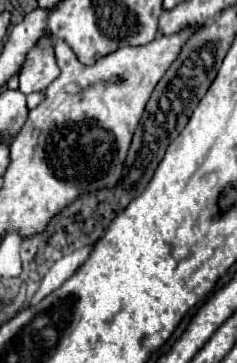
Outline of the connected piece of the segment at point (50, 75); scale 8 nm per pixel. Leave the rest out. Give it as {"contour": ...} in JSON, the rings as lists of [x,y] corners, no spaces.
{"contour":[[[47,31],[27,53],[27,59],[19,71],[19,91],[25,95],[45,91],[55,77],[59,77],[59,67],[53,55],[53,41]]]}

